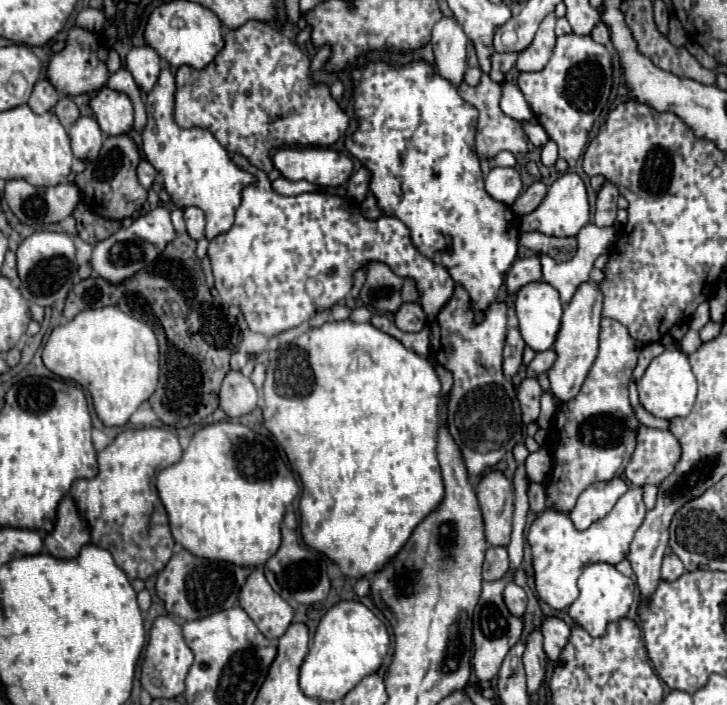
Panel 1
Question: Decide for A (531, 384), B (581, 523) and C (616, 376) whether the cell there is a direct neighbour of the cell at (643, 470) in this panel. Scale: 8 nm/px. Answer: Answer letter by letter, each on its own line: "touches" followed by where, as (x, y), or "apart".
A: apart
B: touches (626, 480)
C: touches (633, 450)

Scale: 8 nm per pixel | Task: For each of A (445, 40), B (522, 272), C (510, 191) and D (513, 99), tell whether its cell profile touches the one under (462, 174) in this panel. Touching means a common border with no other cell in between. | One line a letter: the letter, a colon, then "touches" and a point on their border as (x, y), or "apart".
A: touches (444, 77)
B: touches (510, 267)
C: touches (493, 197)
D: apart

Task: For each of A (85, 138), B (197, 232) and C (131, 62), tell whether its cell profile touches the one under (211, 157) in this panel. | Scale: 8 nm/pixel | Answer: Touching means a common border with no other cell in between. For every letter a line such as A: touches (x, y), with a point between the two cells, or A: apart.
A: apart
B: touches (203, 213)
C: touches (156, 81)

